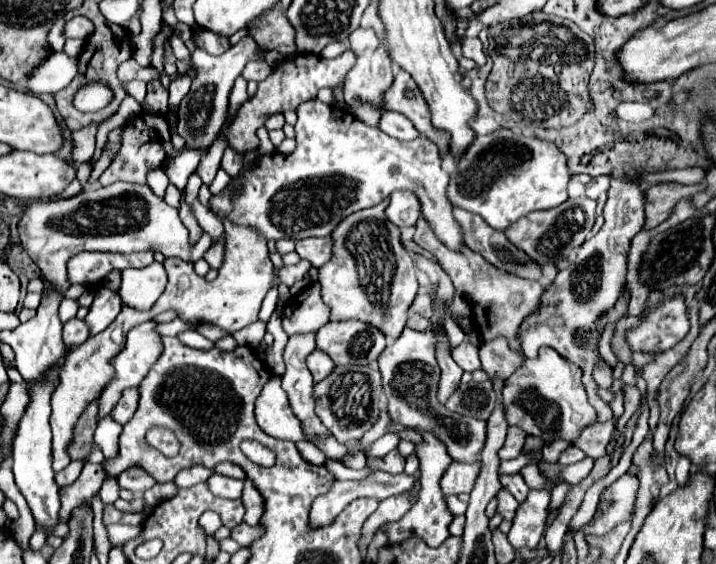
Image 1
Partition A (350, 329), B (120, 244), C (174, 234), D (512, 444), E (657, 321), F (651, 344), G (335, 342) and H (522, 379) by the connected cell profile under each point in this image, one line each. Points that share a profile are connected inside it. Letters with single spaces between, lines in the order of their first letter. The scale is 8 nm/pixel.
A G
B C
D
E F
H

